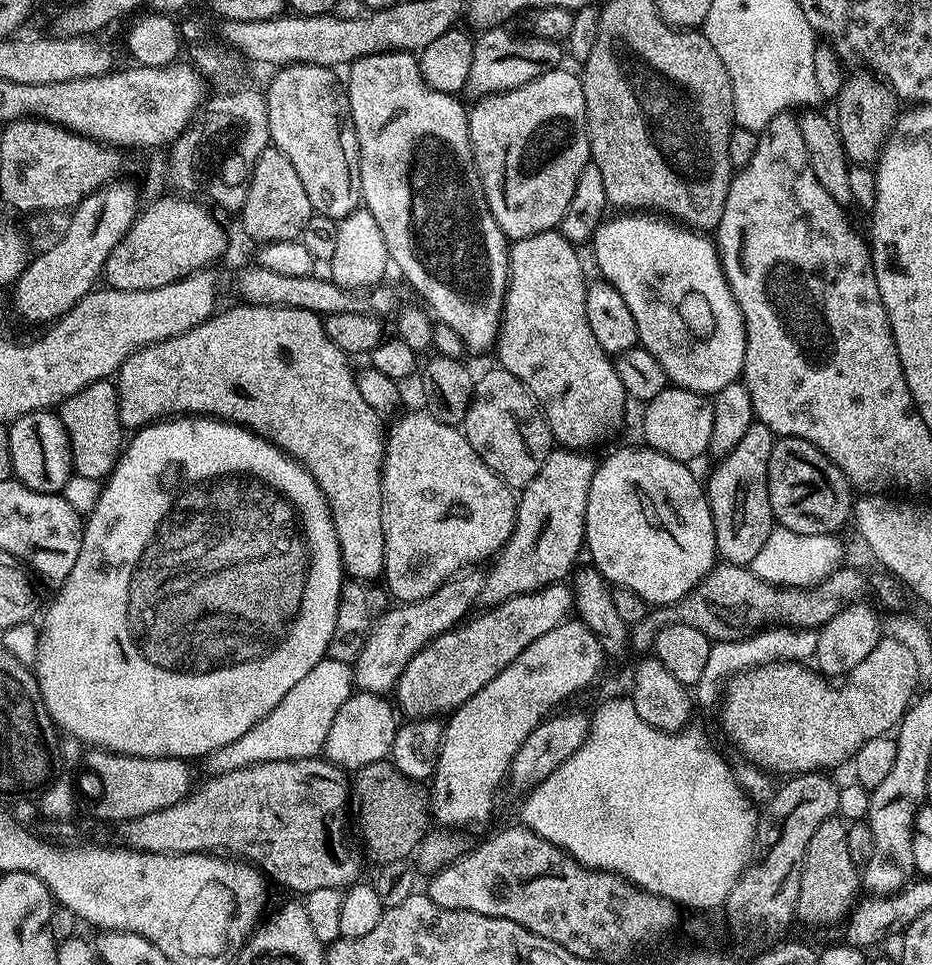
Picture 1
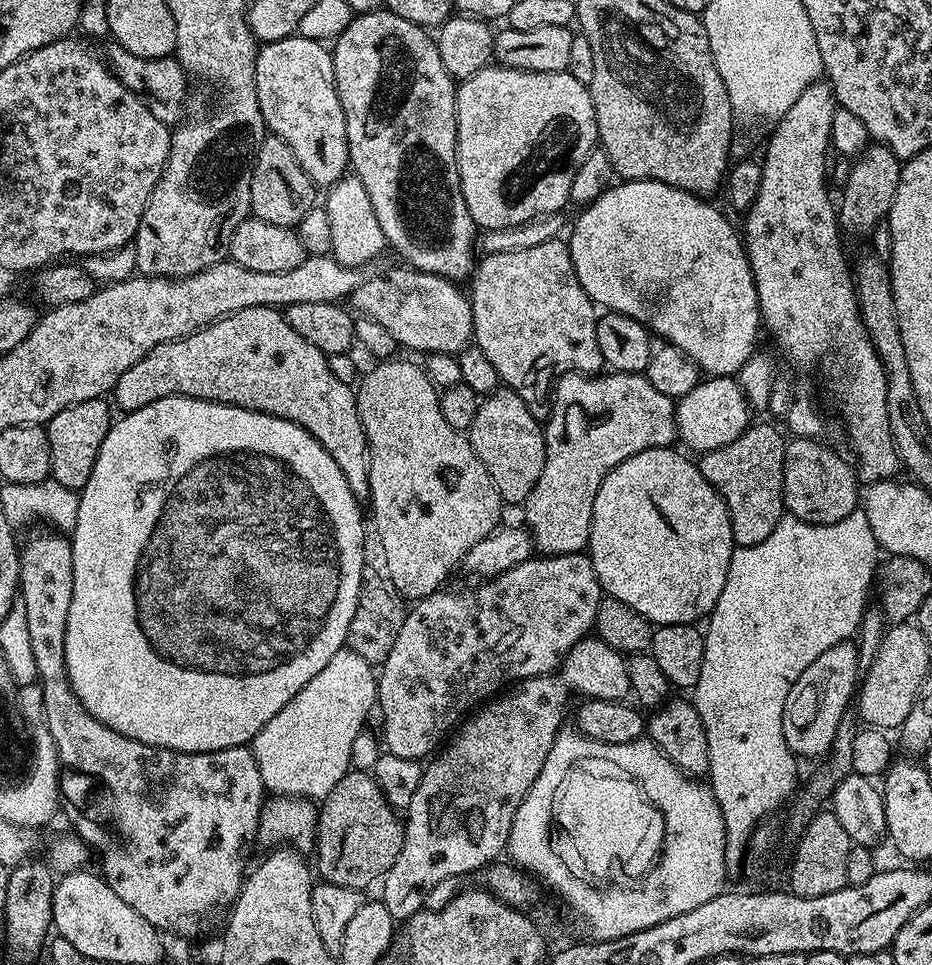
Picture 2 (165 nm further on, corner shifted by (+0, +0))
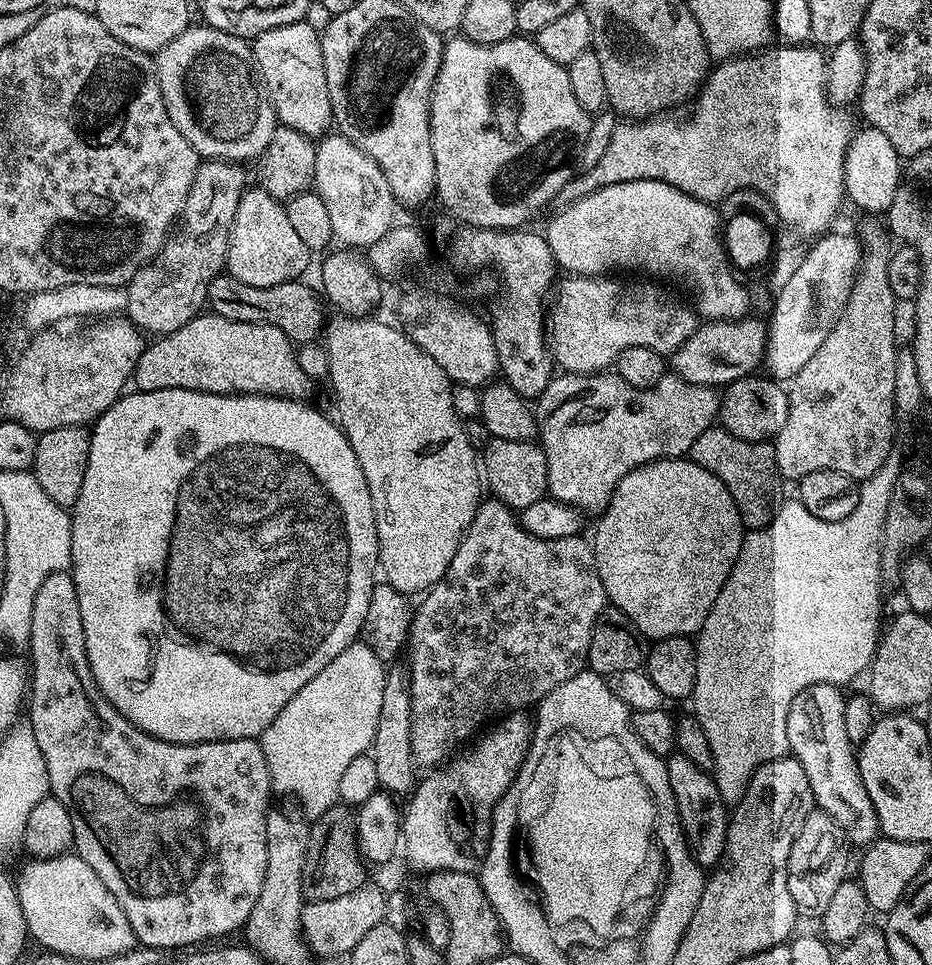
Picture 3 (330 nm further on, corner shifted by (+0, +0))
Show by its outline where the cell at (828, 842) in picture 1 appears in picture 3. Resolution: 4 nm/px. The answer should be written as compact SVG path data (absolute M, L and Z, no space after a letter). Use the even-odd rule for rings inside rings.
M814 810L806 814L806 822L802 822L802 830L798 830L798 838L794 838L794 846L790 846L790 862L788 863L788 885L790 898L794 898L794 906L801 917L823 917L826 906L830 906L832 897L838 886L849 879L848 851L850 845L842 826L830 818L830 814Z

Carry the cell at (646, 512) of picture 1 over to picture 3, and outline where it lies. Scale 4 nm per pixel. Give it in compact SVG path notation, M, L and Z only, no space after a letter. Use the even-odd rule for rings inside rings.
M690 458L651 460L648 464L639 464L637 468L630 470L630 474L626 474L626 478L622 478L618 482L606 510L600 513L595 524L596 533L590 536L590 543L596 559L598 578L602 578L607 603L613 608L622 610L622 614L626 614L626 618L630 618L630 622L634 622L634 626L638 626L641 634L652 642L665 640L671 636L691 637L693 634L699 633L700 627L706 622L706 614L710 614L710 606L714 606L714 598L718 598L718 590L722 590L722 586L738 558L738 550L746 535L744 523L738 514L738 506L734 502L734 498L730 498L730 490L726 490L726 486L714 473L698 466Z

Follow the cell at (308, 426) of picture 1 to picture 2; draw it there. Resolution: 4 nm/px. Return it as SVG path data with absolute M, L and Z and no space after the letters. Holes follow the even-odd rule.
M254 306L238 310L234 314L215 320L194 334L183 336L181 340L171 340L162 346L154 346L150 354L143 356L122 378L118 378L114 389L115 407L121 413L142 410L150 402L158 402L171 396L189 396L195 400L212 400L216 404L233 404L236 408L245 408L251 412L265 412L283 420L302 426L315 440L338 462L338 470L346 474L350 490L360 502L368 500L370 490L370 458L366 434L358 418L356 392L346 382L334 378L330 370L328 357L318 346L310 346L294 326L284 320L284 313L278 308Z

